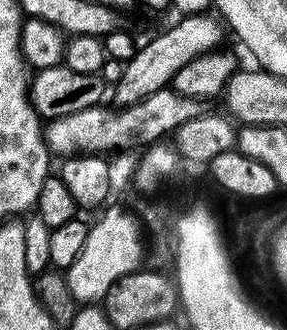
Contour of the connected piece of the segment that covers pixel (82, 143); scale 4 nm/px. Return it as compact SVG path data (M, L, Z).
M173 88L159 89L154 95L147 96L146 99L136 104L119 108L116 112L110 113L105 107L97 105L86 110L81 110L74 114L62 118L51 120L44 129L44 141L47 144L49 154L59 157L73 156L75 153L106 153L114 149L126 149L134 145L142 147L159 142L163 137L161 135L175 132L182 122L188 122L200 116L202 112L201 102L195 98L183 97Z

